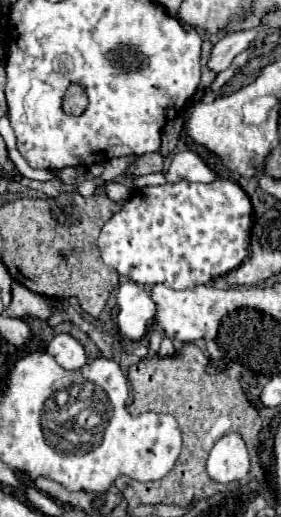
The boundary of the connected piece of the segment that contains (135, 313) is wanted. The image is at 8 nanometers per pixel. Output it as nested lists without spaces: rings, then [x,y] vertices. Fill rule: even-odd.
[[[122,283],[116,291],[116,301],[120,307],[115,323],[118,331],[138,341],[147,332],[147,326],[156,315],[156,305],[152,305],[150,291],[140,287],[138,283]]]

